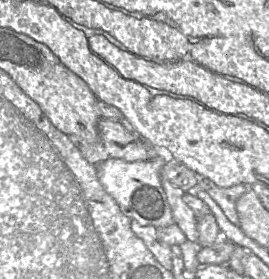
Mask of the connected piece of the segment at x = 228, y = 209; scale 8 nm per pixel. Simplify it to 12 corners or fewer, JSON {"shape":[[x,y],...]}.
{"shape":[[200,177],[209,194],[232,224],[239,226],[236,202],[249,185],[219,187]]}

